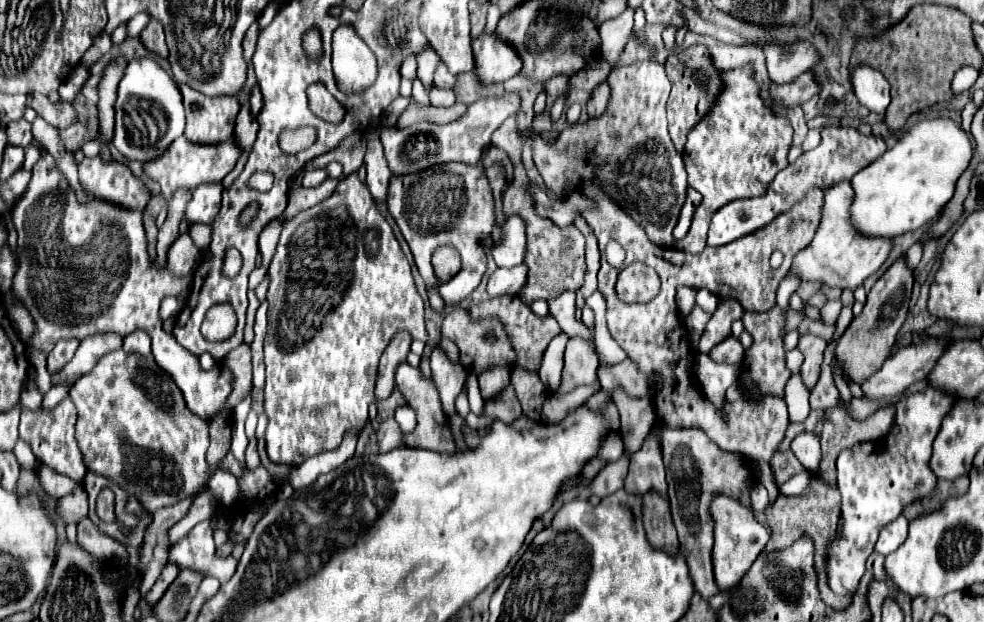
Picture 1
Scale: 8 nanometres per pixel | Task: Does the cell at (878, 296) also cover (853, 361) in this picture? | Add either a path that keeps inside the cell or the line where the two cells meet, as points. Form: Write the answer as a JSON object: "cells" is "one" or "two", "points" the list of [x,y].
{"cells":"one","points":[[863,329]]}

